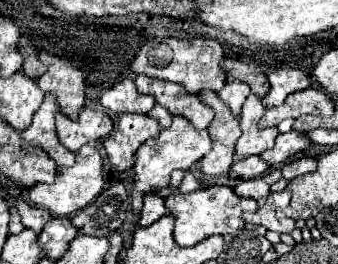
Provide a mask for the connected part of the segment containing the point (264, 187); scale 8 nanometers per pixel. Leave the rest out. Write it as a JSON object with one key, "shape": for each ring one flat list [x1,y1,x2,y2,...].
{"shape":[[274,169,274,171,258,177,258,179,242,181,240,185,234,187,234,191,236,191,240,197,252,197,252,199,256,199,258,205,264,205,268,193,270,193,270,185,272,185,274,181,278,181,278,179,280,179,280,171]]}

